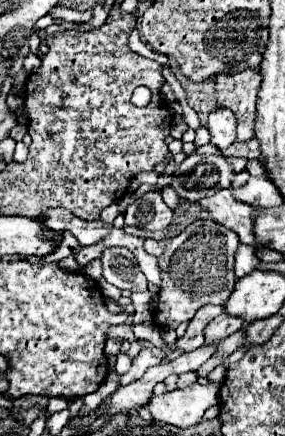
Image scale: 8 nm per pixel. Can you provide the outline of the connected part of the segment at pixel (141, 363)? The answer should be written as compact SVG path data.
M142 349L142 351L132 359L130 371L128 371L124 377L120 377L120 385L128 385L128 383L132 383L134 379L140 379L140 377L146 373L148 367L154 367L154 365L160 365L160 363L161 360L158 359L158 357L154 357L150 349Z

